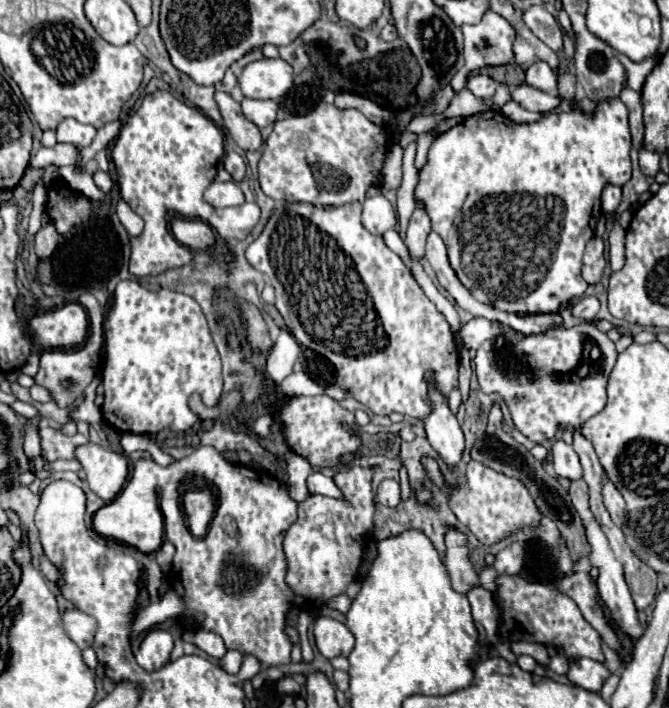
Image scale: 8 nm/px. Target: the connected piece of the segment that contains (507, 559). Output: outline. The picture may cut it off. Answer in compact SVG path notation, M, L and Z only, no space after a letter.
M512 543L512 545L508 545L496 553L494 569L498 573L516 575L516 573L520 573L522 565L524 565L524 547L520 543Z

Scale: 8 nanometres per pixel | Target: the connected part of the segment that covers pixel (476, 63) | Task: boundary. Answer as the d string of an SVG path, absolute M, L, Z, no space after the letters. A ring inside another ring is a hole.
M486 11L476 25L464 25L464 59L466 65L454 77L454 89L462 89L468 75L488 65L508 65L514 61L512 45L516 39L514 27L498 13Z

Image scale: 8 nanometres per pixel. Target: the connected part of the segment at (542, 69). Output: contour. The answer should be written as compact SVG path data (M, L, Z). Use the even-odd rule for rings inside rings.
M536 61L534 65L528 67L526 71L526 83L540 89L540 91L546 91L546 93L556 93L556 75L554 71L550 69L548 63L544 61Z

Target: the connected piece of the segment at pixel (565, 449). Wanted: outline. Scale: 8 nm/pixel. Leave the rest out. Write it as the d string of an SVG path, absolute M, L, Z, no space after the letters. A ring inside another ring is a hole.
M564 439L554 441L552 463L554 463L554 469L560 477L566 477L566 479L580 479L582 477L580 459L576 457L574 447L570 443L564 443Z

